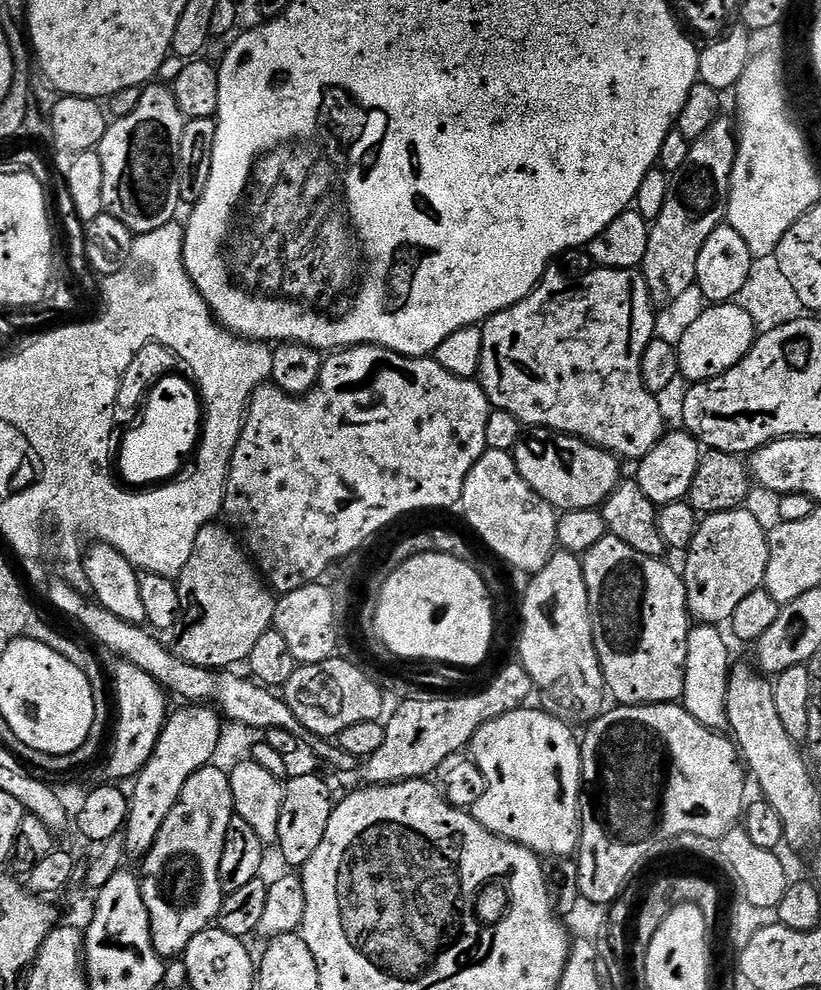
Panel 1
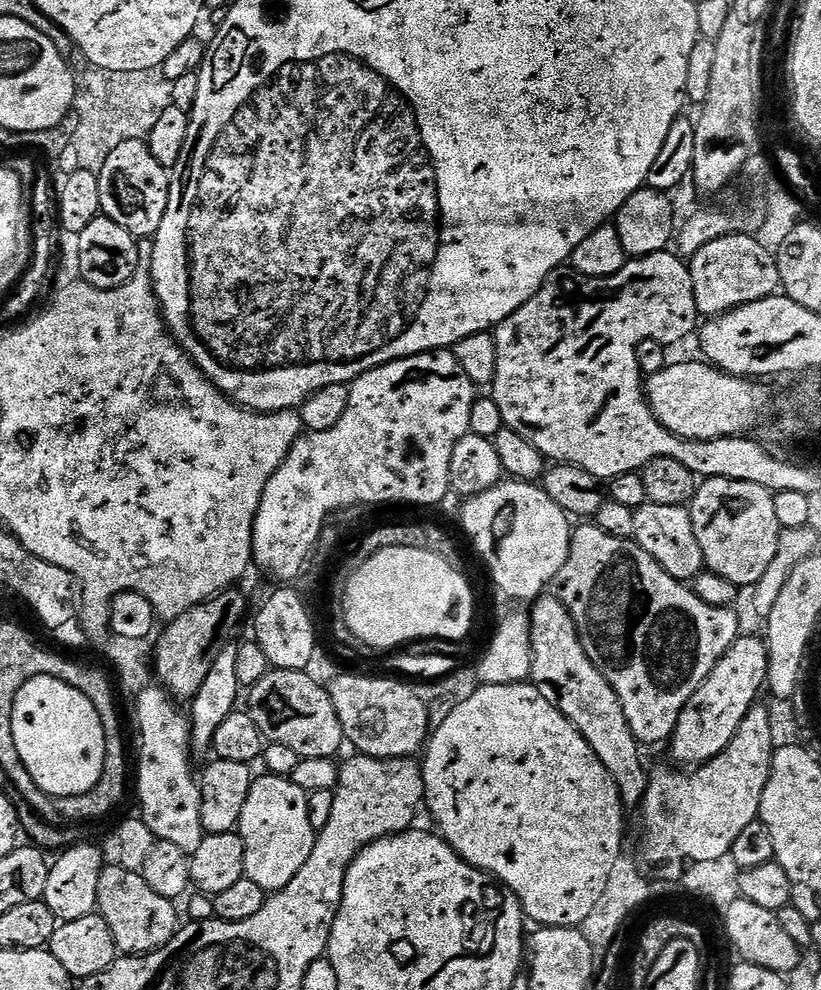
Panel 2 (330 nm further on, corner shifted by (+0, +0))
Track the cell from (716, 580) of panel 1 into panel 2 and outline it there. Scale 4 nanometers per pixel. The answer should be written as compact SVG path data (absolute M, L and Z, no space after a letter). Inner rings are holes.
M708 478L690 501L694 534L702 546L707 571L718 574L741 589L759 583L778 551L781 526L774 518L774 493L754 482Z

